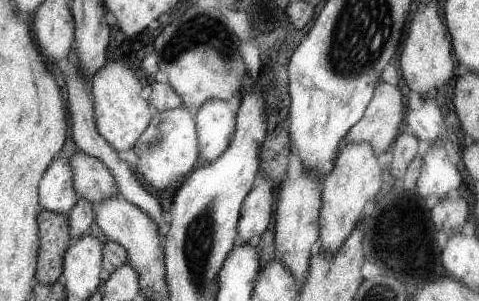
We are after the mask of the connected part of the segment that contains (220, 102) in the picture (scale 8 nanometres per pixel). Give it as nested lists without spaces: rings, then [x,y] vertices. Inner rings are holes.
[[[212,99],[196,108],[200,157],[204,157],[205,163],[218,160],[234,139],[236,117],[228,105],[224,99]]]

